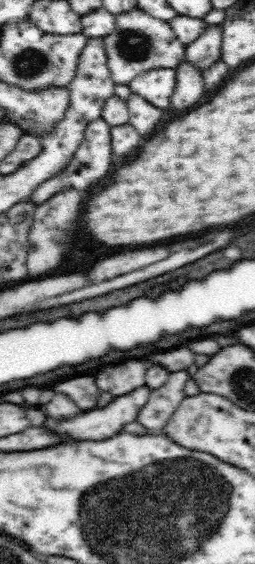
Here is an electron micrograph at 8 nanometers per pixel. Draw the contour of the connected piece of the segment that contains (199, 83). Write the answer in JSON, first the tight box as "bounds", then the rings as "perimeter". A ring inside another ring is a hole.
{"bounds":[171,59,205,111],"perimeter":[[[184,59],[176,67],[176,89],[171,107],[175,111],[185,111],[195,103],[199,103],[203,93],[205,93],[205,87],[203,87],[202,71]]]}

